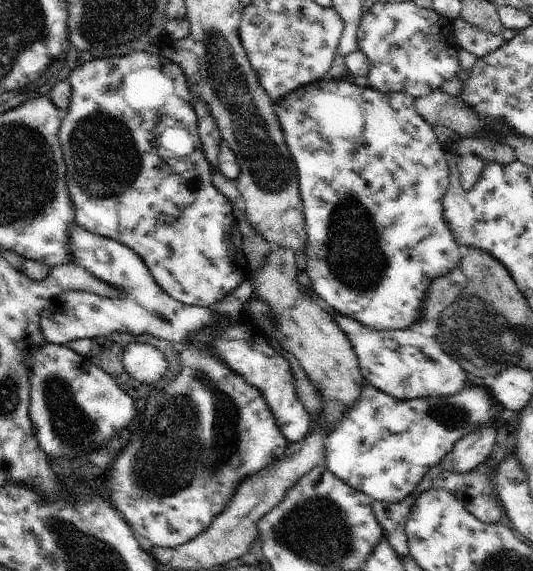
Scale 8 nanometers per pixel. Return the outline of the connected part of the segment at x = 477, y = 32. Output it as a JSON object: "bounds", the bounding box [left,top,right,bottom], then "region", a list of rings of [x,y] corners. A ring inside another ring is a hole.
{"bounds":[454,17,505,58],"region":[[[460,17],[454,20],[454,33],[457,37],[457,45],[477,58],[485,57],[505,44],[502,36],[491,35],[491,33],[473,27]]]}

